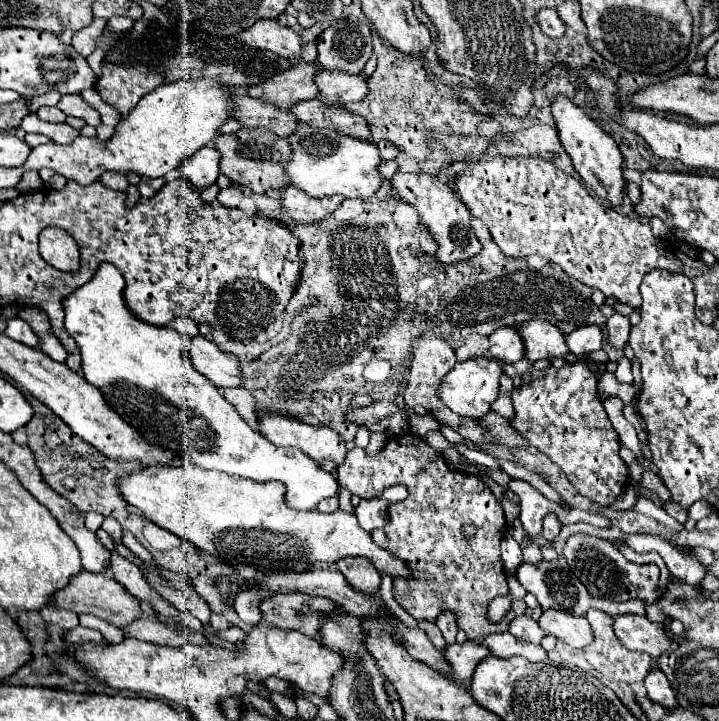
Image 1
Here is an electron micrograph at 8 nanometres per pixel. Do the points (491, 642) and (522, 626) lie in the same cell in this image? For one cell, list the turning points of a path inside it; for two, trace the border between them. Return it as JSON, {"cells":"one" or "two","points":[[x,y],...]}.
{"cells":"two","points":[[508,632],[511,633],[512,636],[517,637],[517,639],[520,639],[521,641],[528,641],[529,643],[535,645],[541,644]]}

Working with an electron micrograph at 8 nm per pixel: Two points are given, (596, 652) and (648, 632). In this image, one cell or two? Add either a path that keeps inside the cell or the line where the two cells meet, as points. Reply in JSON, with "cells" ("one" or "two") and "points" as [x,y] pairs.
{"cells":"two","points":[[613,616],[612,628],[620,644],[625,649],[629,649],[629,651],[647,653],[655,663]]}

